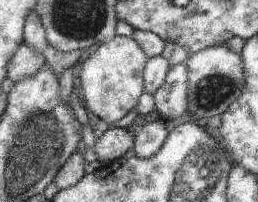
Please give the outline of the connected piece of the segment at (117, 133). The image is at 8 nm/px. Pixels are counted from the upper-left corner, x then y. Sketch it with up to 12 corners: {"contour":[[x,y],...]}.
{"contour":[[134,126],[109,129],[96,143],[111,163],[136,148]]}

